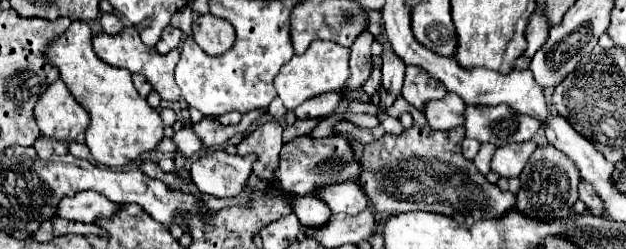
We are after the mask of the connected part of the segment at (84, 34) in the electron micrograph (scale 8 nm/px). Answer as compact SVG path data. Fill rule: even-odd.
M72 21L70 29L46 47L46 55L48 61L60 69L60 77L72 95L90 113L86 145L98 163L106 167L126 167L132 161L140 161L144 153L156 151L158 143L164 139L160 113L138 95L130 71L112 67L94 53L92 33L86 21Z

